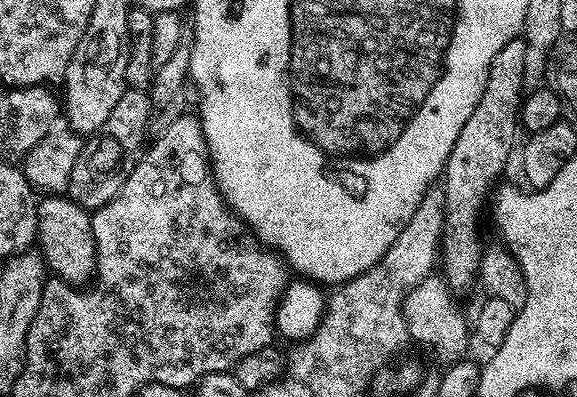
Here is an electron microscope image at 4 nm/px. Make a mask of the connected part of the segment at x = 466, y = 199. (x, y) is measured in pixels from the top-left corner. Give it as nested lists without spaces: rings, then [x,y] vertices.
[[[517,36],[494,56],[486,76],[486,88],[482,88],[482,100],[478,100],[478,108],[474,108],[470,120],[466,120],[462,132],[458,132],[458,140],[444,166],[442,266],[444,262],[443,273],[456,288],[466,285],[471,278],[473,281],[480,272],[480,208],[484,197],[485,202],[489,197],[496,177],[503,172],[508,162],[508,153],[512,150],[512,141],[516,138],[520,103],[526,90],[525,68],[526,44],[523,37]]]

